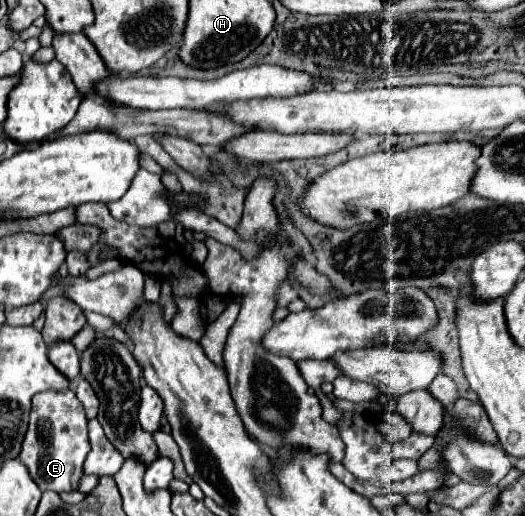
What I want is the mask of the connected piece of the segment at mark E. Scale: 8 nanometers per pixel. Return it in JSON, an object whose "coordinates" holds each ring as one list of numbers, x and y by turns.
{"coordinates":[[72,389,44,391,34,395,30,425,22,443,20,461,28,467,30,477,42,491,76,491,84,477,84,459,88,455,88,419,84,407]]}

